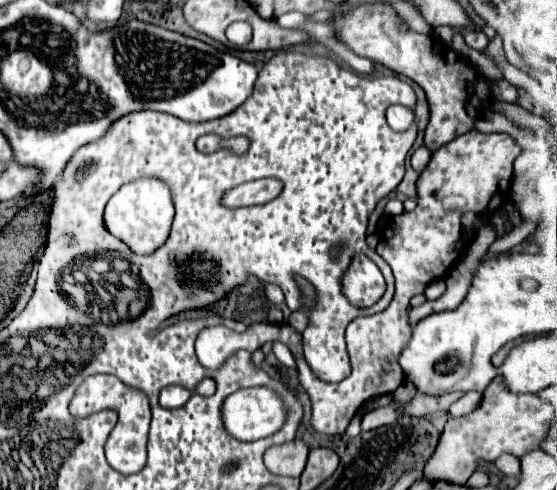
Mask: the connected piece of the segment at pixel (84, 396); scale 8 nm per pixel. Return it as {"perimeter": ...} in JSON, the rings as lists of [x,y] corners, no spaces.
{"perimeter":[[[96,374],[86,378],[80,388],[76,390],[70,412],[74,416],[88,416],[96,410],[116,410],[118,412],[118,424],[114,432],[108,438],[108,462],[112,468],[116,468],[122,474],[134,474],[144,468],[146,464],[146,438],[148,438],[148,426],[150,426],[150,400],[144,396],[142,390],[126,386],[116,376],[108,374]]]}

